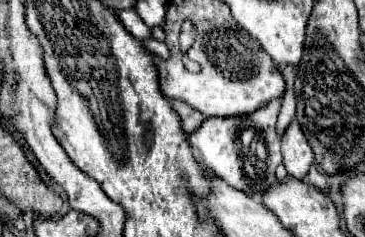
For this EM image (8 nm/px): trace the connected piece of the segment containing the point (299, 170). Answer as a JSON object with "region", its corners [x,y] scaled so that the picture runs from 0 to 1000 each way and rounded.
{"region":[[[800,506],[800,523],[773,574],[773,658],[789,743],[811,759],[833,759],[849,700],[860,692],[860,650],[827,565],[827,540],[816,532],[816,506]]]}

